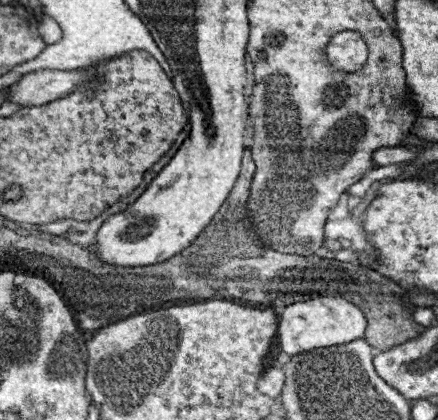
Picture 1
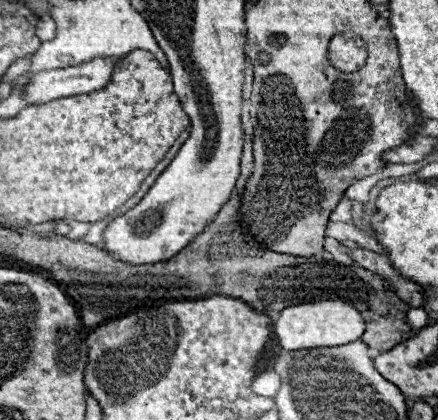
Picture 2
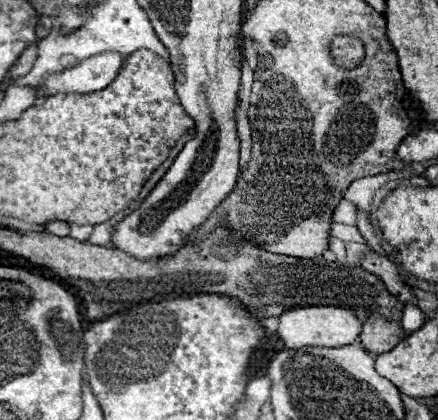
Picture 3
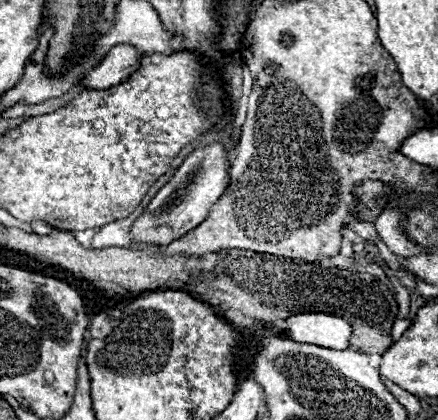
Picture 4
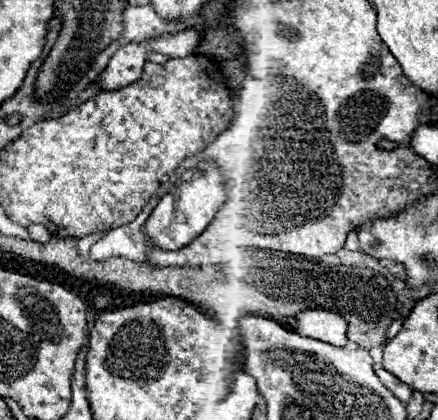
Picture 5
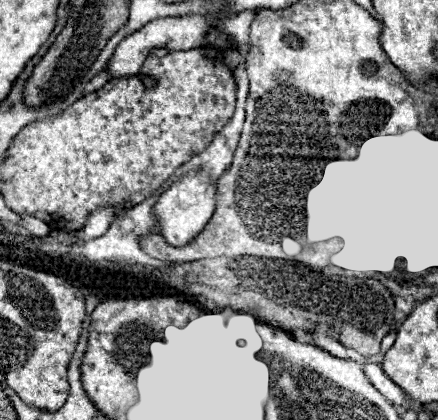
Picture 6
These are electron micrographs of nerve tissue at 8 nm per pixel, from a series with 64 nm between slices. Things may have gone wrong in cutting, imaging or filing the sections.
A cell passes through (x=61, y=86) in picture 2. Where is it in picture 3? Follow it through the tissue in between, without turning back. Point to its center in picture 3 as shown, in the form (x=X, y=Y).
(x=92, y=75)

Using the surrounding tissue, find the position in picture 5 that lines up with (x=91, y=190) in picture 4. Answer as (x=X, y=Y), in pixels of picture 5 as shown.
(x=91, y=197)

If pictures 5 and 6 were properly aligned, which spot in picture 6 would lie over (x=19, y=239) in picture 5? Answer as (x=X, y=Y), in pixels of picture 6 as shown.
(x=19, y=232)

